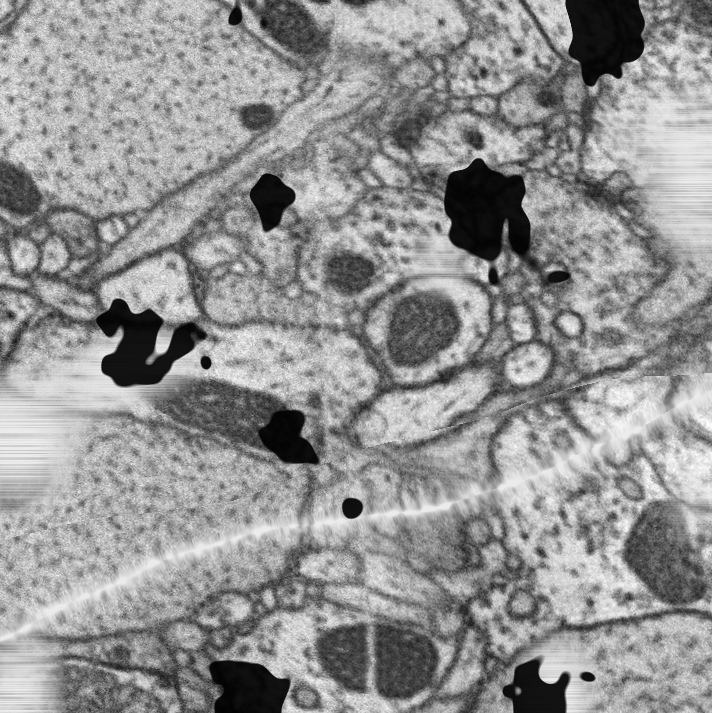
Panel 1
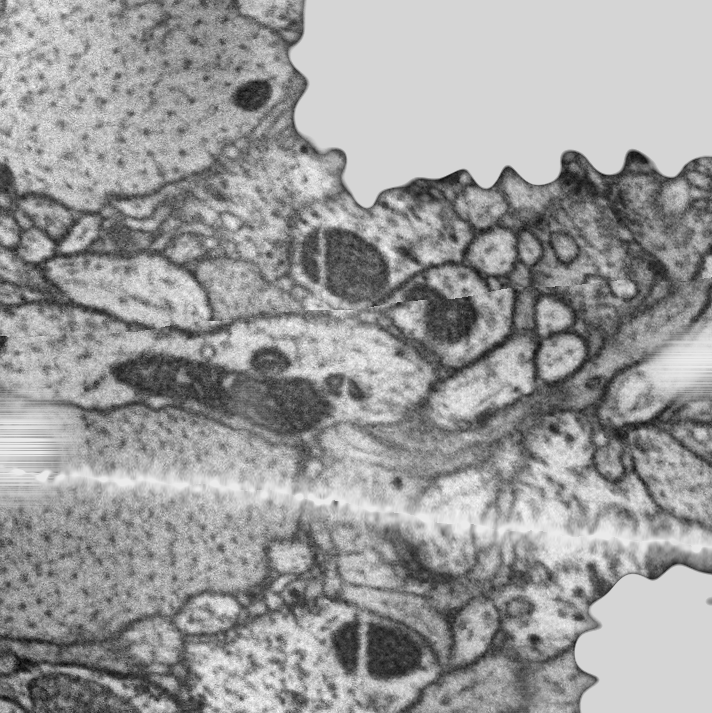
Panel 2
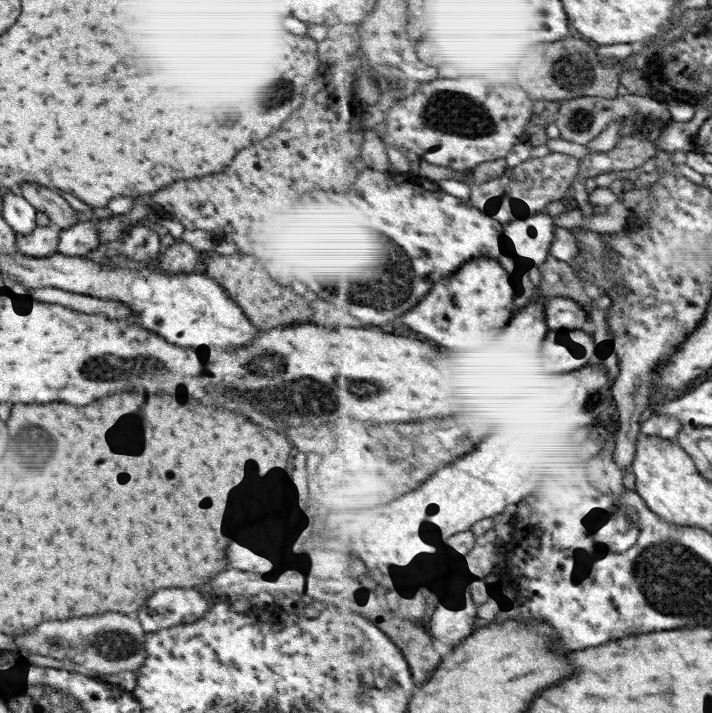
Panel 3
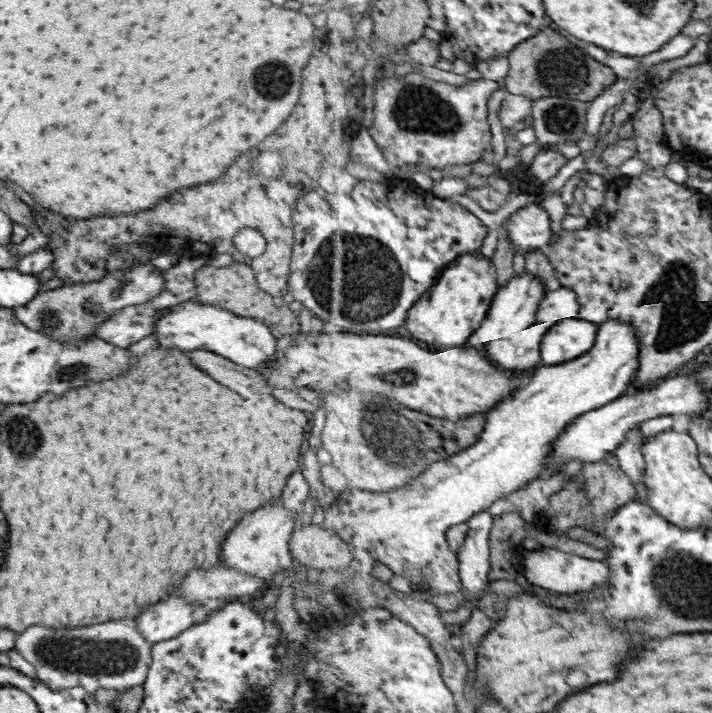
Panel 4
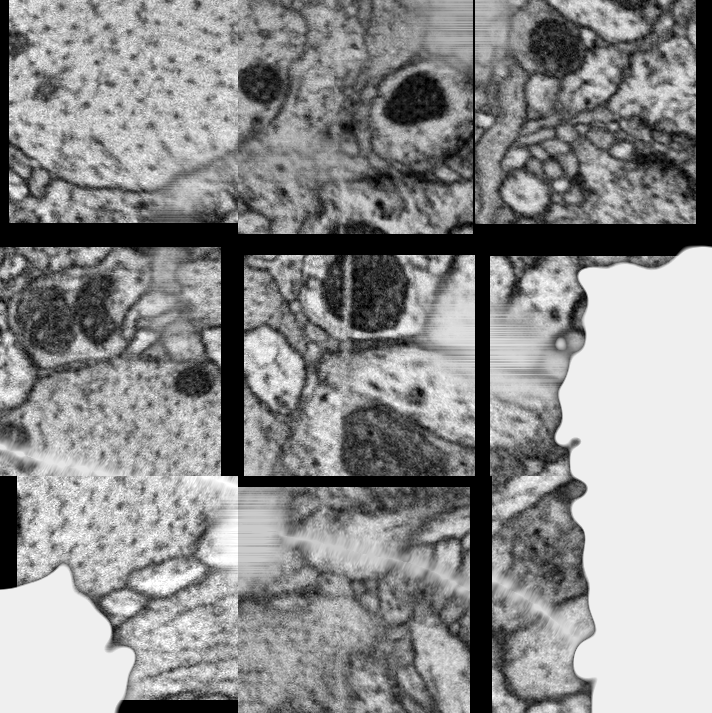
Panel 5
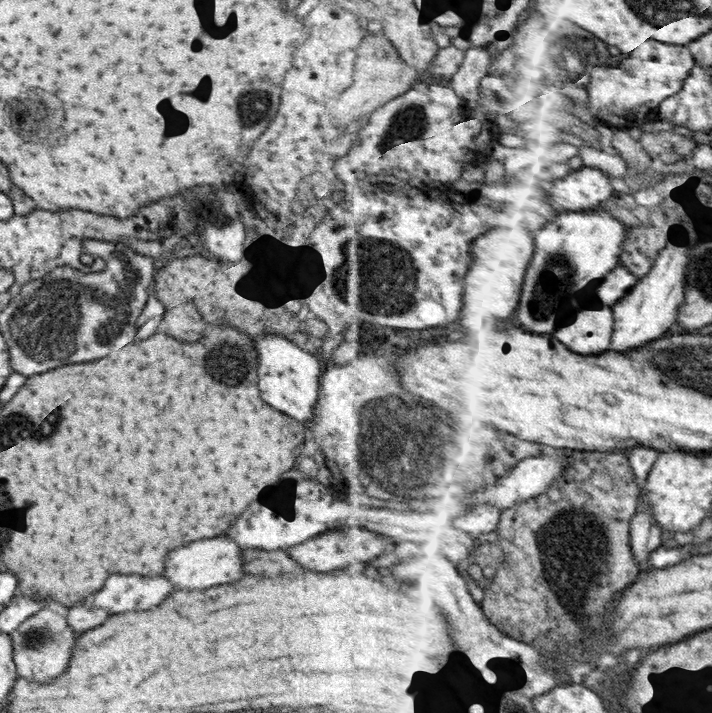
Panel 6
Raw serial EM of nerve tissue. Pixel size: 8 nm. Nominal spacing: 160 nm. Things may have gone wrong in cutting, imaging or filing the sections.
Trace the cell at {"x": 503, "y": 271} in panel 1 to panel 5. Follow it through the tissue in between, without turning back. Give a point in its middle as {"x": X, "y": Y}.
{"x": 529, "y": 195}

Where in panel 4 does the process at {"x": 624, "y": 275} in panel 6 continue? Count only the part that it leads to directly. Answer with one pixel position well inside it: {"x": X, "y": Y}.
{"x": 561, "y": 308}

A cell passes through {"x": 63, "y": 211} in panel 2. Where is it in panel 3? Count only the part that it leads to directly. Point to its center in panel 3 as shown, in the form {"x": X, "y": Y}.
{"x": 48, "y": 202}

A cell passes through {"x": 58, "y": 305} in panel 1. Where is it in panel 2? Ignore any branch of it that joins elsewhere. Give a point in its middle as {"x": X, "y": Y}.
{"x": 6, "y": 263}

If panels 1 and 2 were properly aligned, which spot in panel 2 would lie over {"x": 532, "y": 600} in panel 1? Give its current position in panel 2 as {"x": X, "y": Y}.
{"x": 534, "y": 602}

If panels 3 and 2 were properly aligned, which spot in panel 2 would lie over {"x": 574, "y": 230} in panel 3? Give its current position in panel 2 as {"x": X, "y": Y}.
{"x": 553, "y": 230}

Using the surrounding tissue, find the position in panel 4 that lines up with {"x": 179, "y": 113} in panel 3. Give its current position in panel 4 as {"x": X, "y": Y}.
{"x": 168, "y": 111}

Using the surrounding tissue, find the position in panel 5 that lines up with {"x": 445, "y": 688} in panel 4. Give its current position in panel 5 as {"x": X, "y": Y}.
{"x": 408, "y": 712}

